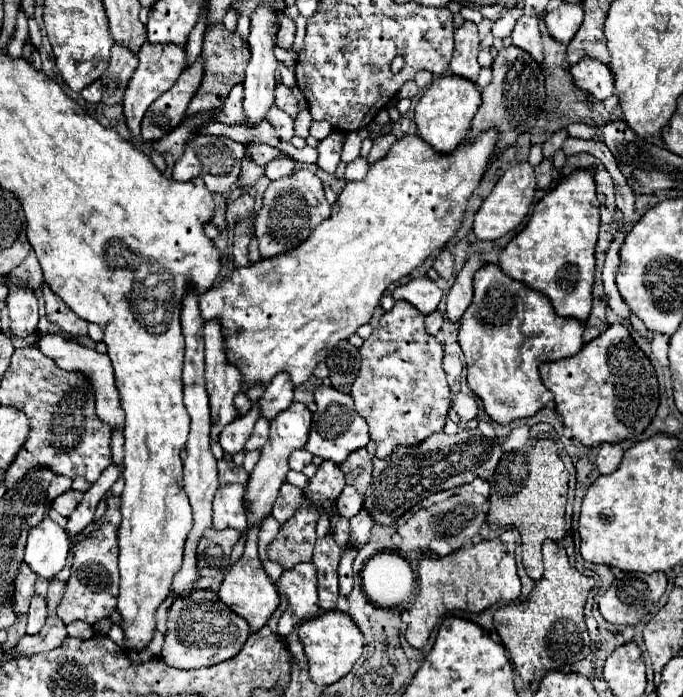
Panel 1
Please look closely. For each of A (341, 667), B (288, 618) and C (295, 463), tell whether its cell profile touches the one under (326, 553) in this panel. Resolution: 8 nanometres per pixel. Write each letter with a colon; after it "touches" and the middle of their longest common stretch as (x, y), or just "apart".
A: touches (328, 610)
B: touches (316, 585)
C: apart

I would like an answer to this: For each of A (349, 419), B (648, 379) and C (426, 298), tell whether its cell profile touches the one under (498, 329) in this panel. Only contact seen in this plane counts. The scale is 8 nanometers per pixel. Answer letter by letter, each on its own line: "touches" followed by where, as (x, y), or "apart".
A: apart
B: touches (553, 361)
C: apart

